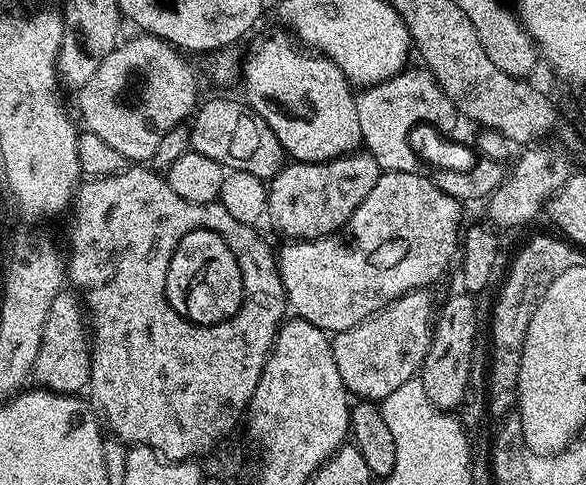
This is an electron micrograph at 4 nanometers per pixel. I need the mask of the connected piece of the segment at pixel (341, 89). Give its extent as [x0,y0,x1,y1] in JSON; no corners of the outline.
[243,34,362,162]

